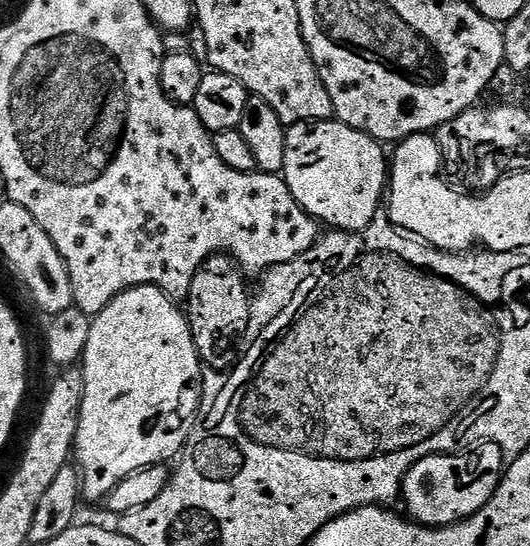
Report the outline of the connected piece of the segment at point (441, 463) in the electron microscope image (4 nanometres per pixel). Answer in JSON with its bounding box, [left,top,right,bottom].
[404,442,507,528]

